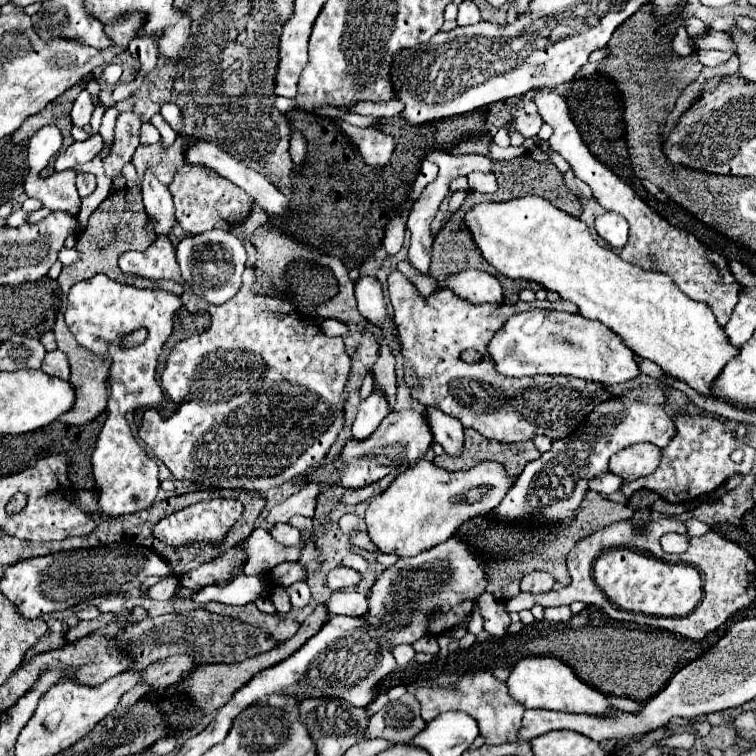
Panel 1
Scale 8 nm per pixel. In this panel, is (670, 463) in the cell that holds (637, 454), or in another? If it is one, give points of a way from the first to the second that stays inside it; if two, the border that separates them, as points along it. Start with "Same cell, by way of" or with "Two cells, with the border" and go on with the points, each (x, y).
Two cells, with the border (625, 483), (644, 478), (646, 475), (653, 473), (660, 464), (661, 448)

